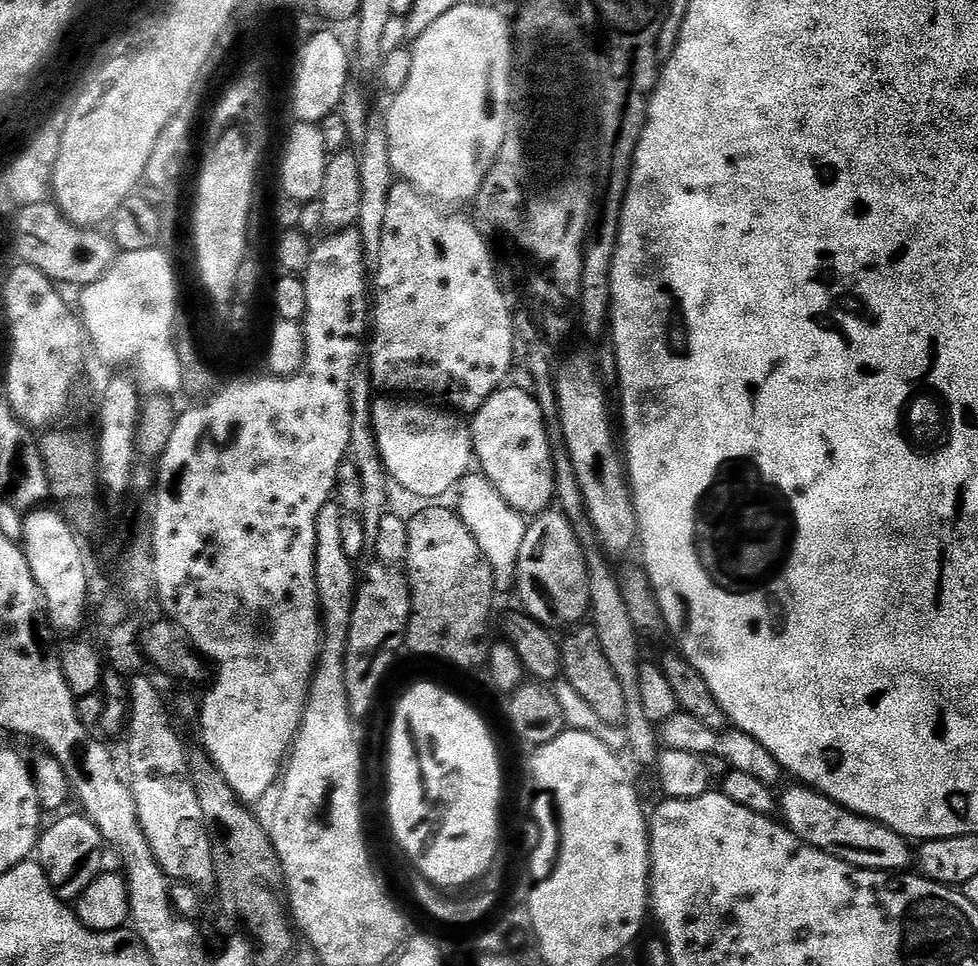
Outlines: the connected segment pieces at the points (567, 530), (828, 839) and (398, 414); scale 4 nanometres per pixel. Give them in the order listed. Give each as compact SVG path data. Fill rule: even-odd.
M545 510L528 524L522 546L518 550L514 592L520 595L524 603L523 611L549 630L567 629L581 623L589 615L584 551L561 511Z
M799 782L793 785L793 788L786 789L781 795L779 793L778 816L784 827L800 839L801 845L830 854L855 868L875 872L900 874L907 869L904 867L908 863L913 863L914 852L909 841L887 828L885 824L859 816L856 812L849 812L847 808L843 808L829 796L817 792L815 788L809 788Z
M412 398L377 399L372 405L372 428L388 476L416 496L444 496L451 488L453 491L474 464L472 429L460 420L463 419L459 415L428 402L417 402Z

